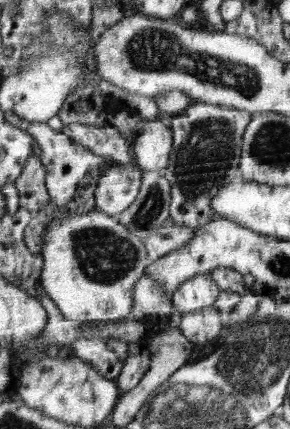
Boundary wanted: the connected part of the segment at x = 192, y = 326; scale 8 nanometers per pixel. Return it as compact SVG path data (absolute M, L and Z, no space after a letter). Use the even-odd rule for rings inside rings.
M215 305L182 314L180 325L183 334L194 344L218 340L224 326L221 313Z

